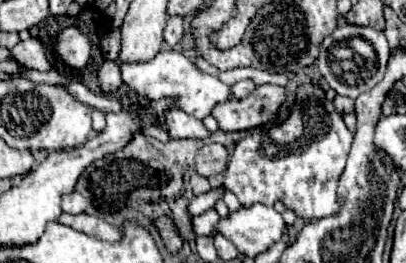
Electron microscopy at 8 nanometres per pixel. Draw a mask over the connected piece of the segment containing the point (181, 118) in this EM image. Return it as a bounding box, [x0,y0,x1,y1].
[163,109,211,139]

